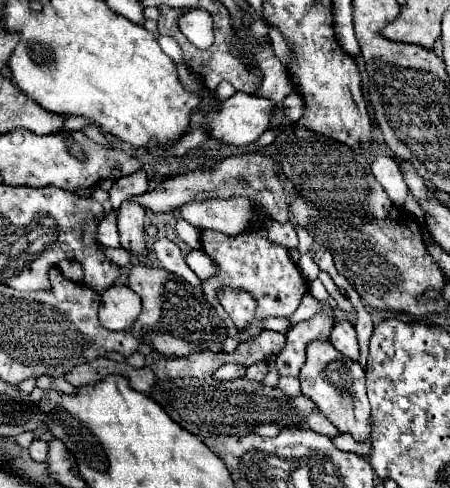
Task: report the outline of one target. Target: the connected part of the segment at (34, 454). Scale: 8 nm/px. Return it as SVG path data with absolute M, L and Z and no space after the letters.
M34 439L32 441L32 445L28 447L28 451L30 451L30 457L38 463L44 463L46 461L46 453L48 453L48 443L46 441L40 441L40 439Z

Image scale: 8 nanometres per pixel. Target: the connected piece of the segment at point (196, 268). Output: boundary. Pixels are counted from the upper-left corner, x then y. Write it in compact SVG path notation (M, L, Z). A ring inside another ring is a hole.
M190 249L186 255L186 263L200 279L206 279L206 277L214 275L214 271L216 271L212 259L208 259L208 255L202 253L202 249Z

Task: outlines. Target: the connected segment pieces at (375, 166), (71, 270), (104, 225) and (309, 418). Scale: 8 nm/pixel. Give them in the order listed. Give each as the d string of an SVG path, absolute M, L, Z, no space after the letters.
M376 157L374 163L372 163L372 175L386 189L386 193L392 199L392 203L402 207L408 187L406 187L406 183L402 179L400 167L396 165L396 161L392 157Z
M60 261L58 263L58 269L72 281L82 281L82 271L80 271L80 265L78 263L72 263L72 261Z
M114 209L102 219L102 223L98 227L98 239L100 239L100 243L104 243L104 247L120 247L116 211Z
M314 411L314 413L310 413L310 415L306 415L306 419L304 419L304 423L312 429L312 431L316 431L316 433L322 433L322 435L328 435L330 439L334 437L334 435L338 435L338 431L336 431L336 427L332 427L332 423L320 413L320 411Z

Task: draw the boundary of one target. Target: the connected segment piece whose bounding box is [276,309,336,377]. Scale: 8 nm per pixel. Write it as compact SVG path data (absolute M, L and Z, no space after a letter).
M332 309L320 311L312 319L296 323L286 333L286 347L276 357L278 373L288 375L288 377L298 377L306 361L306 345L318 339L328 339L334 323L336 321L332 315Z

